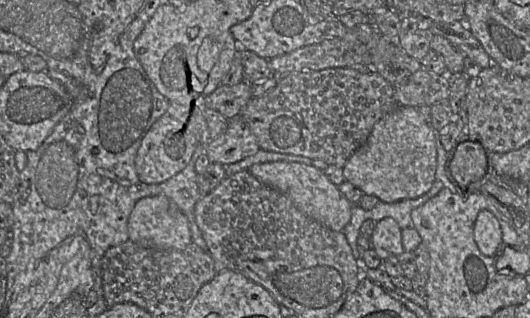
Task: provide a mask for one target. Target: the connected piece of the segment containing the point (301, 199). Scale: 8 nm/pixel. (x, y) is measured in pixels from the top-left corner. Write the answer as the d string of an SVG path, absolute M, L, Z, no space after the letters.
M280 161L265 163L251 169L263 183L286 196L305 215L323 227L340 233L350 225L354 206L349 202L340 186L336 185L324 171L302 162Z

